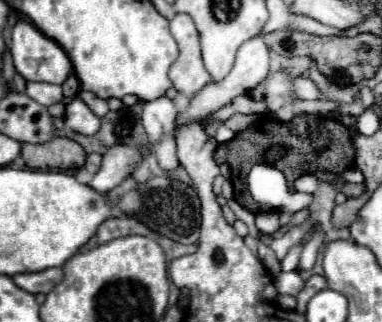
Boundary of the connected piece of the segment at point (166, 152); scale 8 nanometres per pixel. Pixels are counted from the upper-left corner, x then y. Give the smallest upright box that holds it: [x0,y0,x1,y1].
[143,97,179,171]

